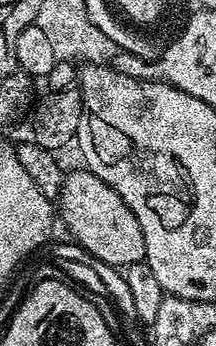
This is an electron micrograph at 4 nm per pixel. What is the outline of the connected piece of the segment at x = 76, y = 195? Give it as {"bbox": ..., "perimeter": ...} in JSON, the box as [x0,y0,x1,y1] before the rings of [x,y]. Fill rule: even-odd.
{"bbox":[57,171,146,270],"perimeter":[[[68,171],[64,175],[57,208],[58,211],[59,208],[63,211],[63,224],[71,231],[70,239],[93,254],[93,258],[120,270],[146,261],[145,234],[141,234],[141,226],[133,210],[125,206],[121,194],[117,194],[113,186],[101,182],[101,178],[97,178],[92,172]]]}

